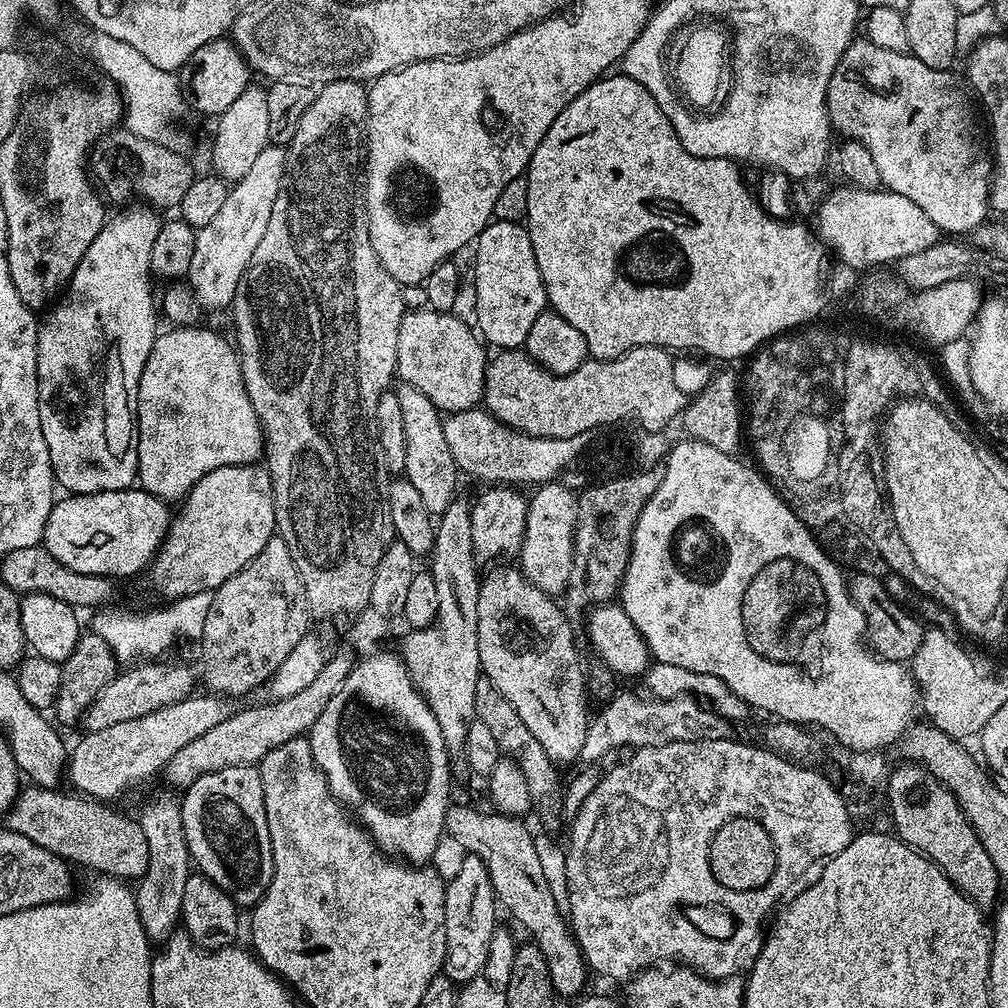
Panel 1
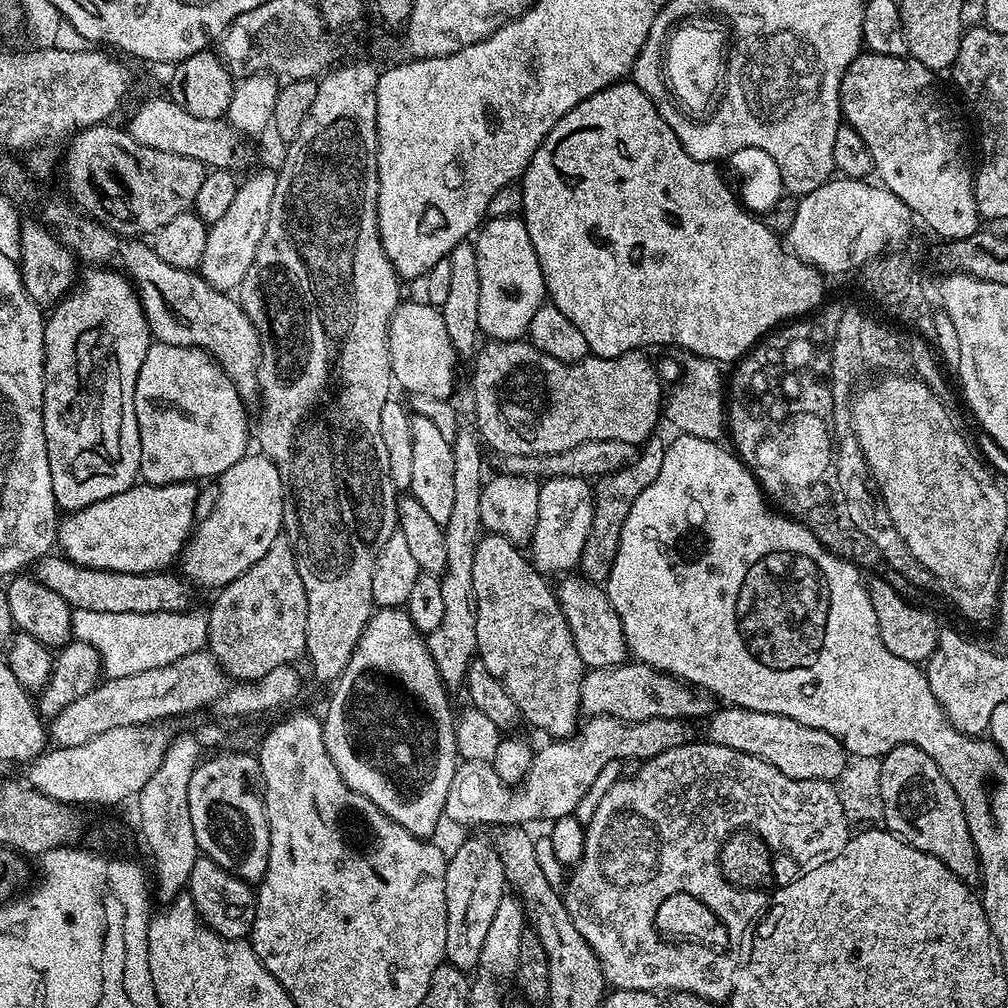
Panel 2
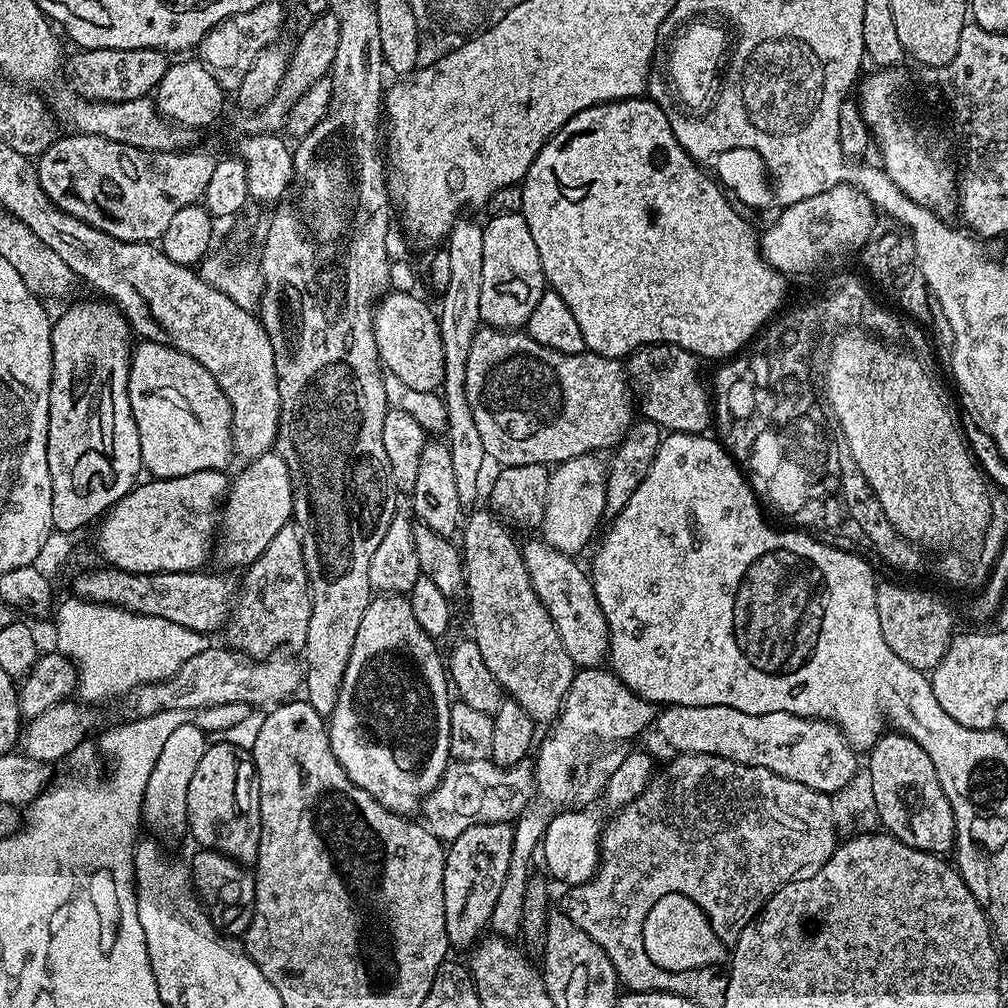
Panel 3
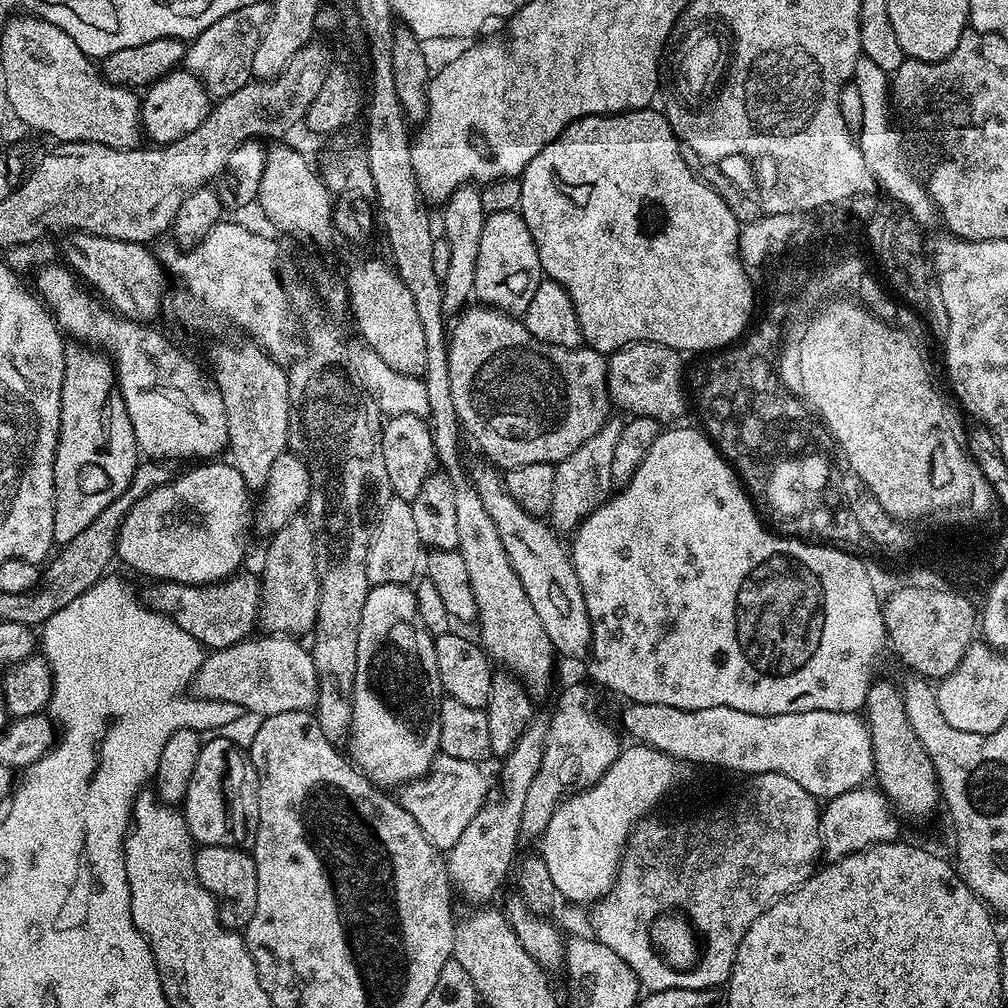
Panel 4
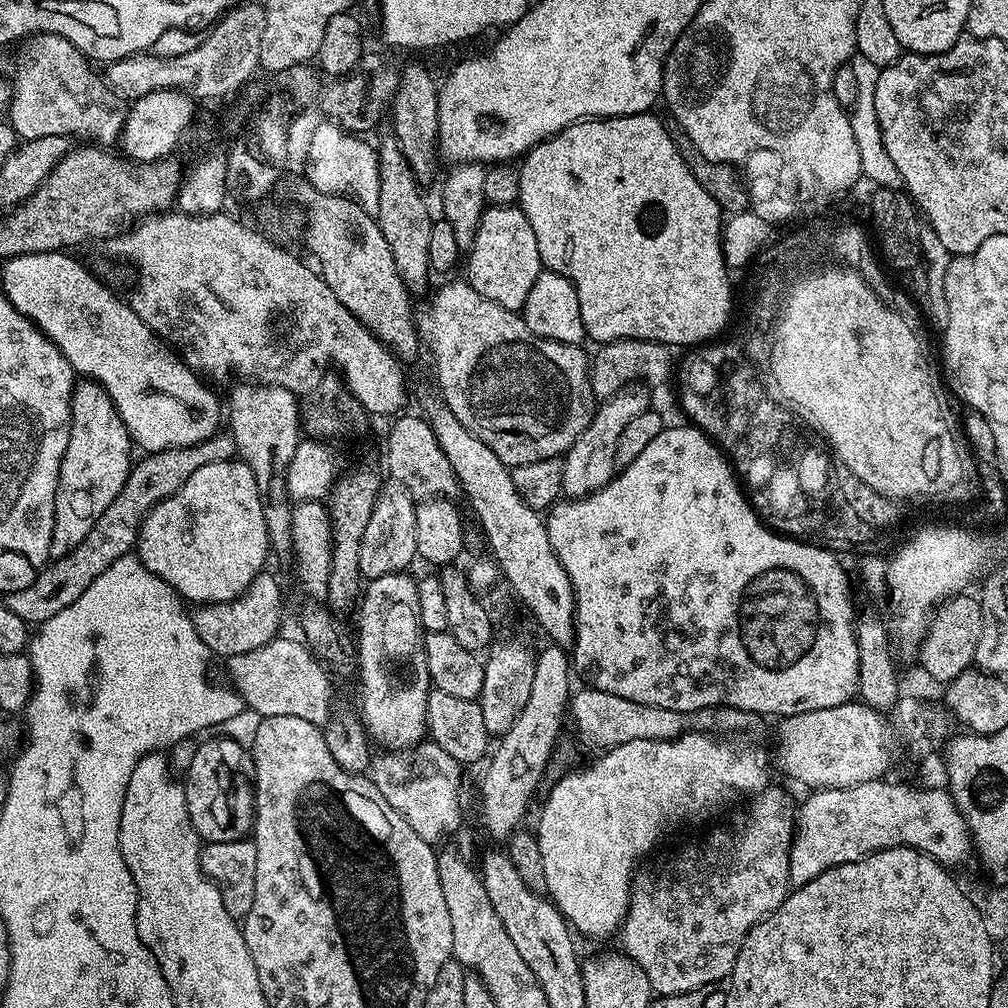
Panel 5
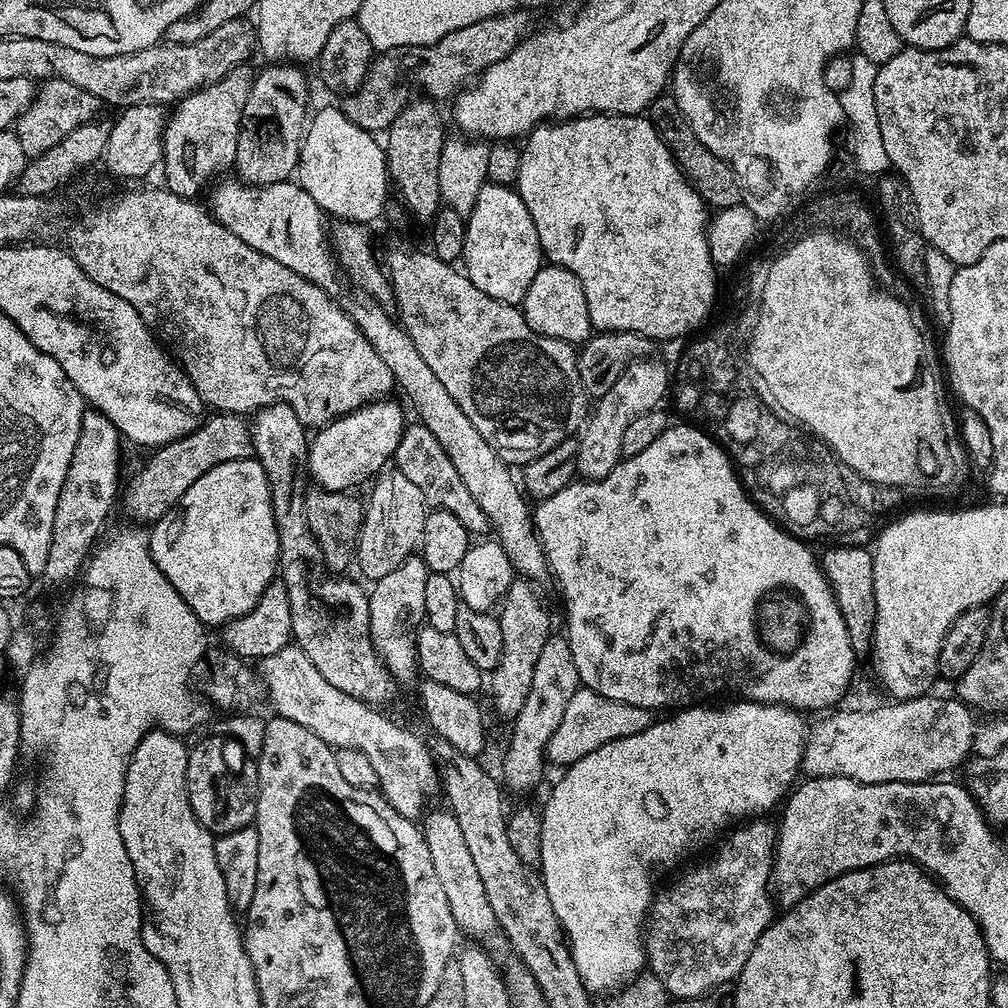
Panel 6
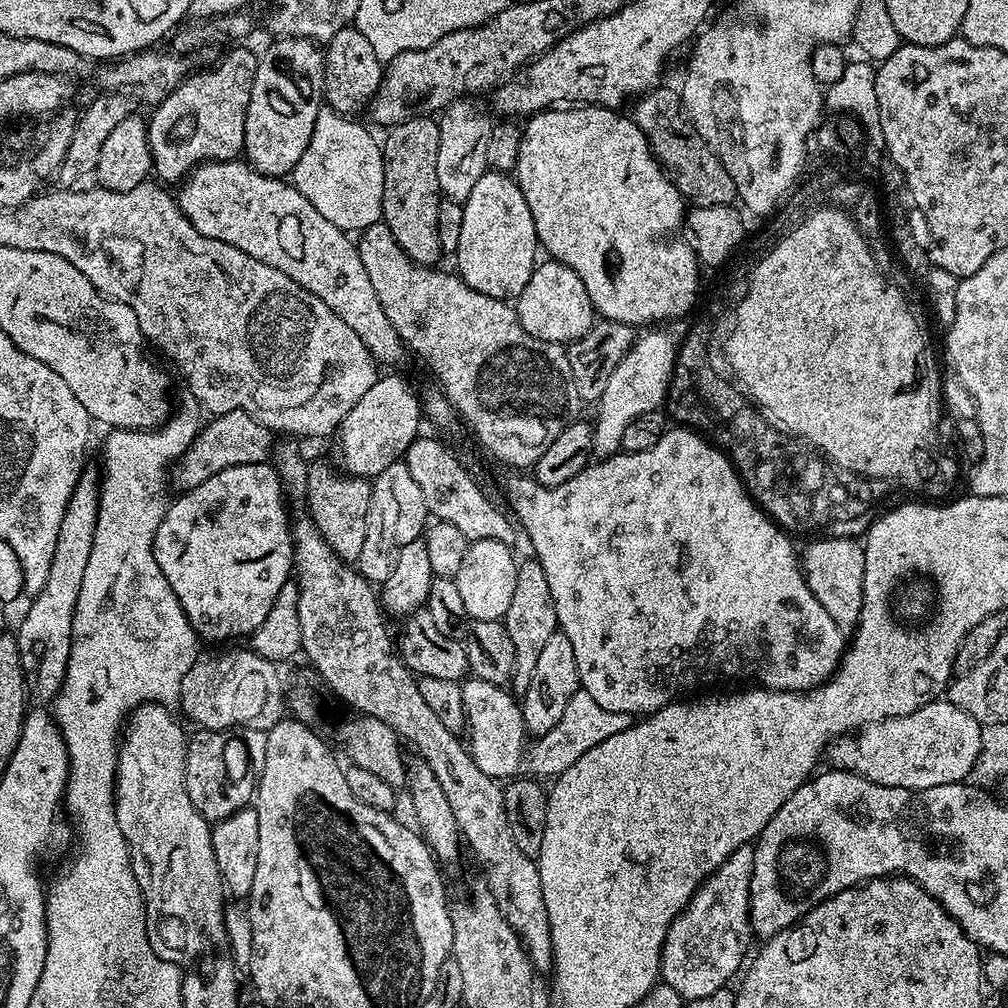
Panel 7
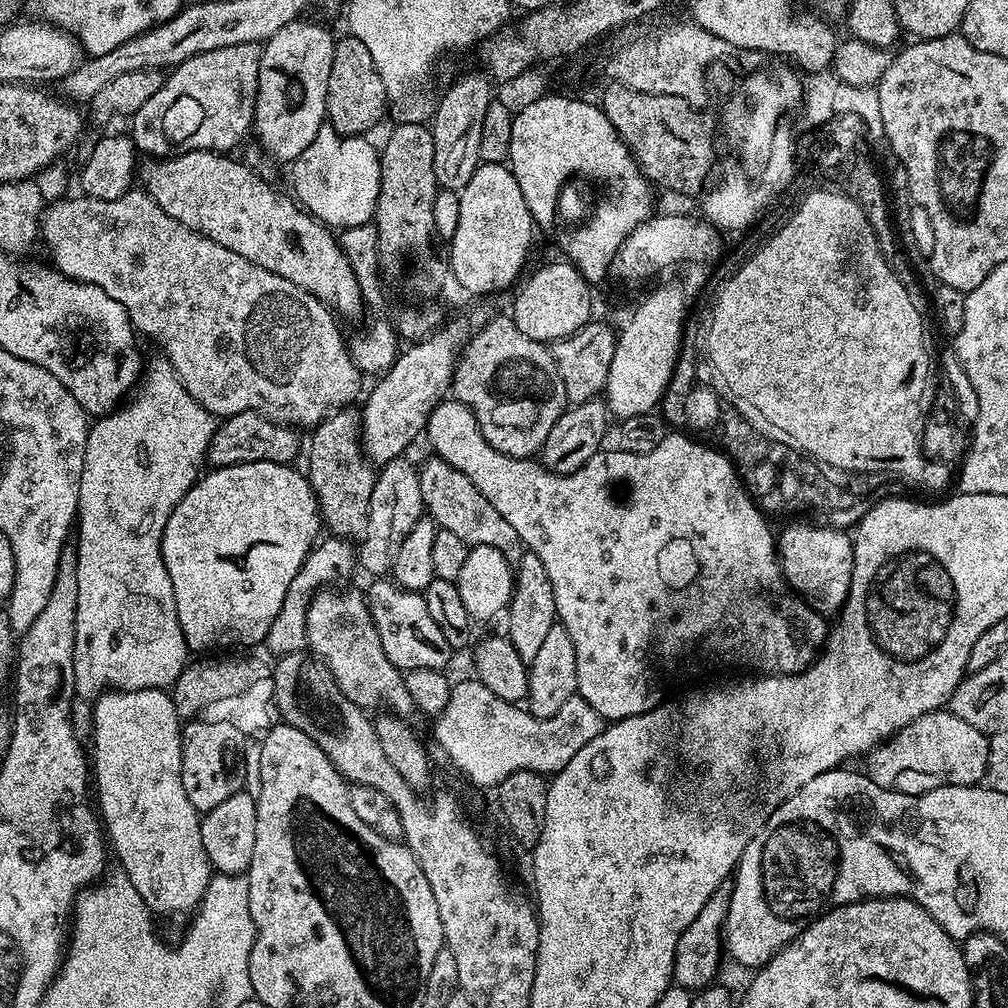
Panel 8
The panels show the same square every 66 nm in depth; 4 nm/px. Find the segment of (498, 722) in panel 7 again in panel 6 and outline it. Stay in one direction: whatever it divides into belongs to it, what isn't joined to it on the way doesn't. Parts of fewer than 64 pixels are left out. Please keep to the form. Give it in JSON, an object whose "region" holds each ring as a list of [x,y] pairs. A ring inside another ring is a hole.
{"region":[[[581,686],[577,688],[574,698],[566,702],[562,726],[554,730],[554,738],[550,738],[546,756],[551,763],[553,760],[556,764],[567,766],[586,758],[586,754],[598,750],[598,746],[606,746],[606,742],[630,738],[630,734],[642,734],[642,730],[646,730],[653,722],[654,716],[649,709],[602,698],[602,694]]]}

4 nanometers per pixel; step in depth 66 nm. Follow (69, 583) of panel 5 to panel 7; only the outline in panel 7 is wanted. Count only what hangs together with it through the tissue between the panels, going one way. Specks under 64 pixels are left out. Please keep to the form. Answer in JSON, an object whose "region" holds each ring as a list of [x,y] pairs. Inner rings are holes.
{"region":[[[230,410],[230,414],[212,416],[201,427],[200,433],[190,442],[190,446],[176,459],[170,468],[170,484],[177,493],[189,492],[194,486],[202,486],[206,478],[214,478],[230,466],[250,466],[263,464],[272,455],[274,433],[271,428],[255,420],[242,410]]]}

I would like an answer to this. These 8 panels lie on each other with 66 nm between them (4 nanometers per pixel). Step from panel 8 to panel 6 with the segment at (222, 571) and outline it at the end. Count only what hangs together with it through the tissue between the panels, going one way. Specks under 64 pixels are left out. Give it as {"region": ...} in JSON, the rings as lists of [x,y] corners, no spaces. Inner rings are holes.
{"region":[[[249,458],[222,462],[222,466],[214,466],[214,470],[202,474],[202,478],[198,478],[198,482],[182,494],[178,503],[151,525],[148,549],[158,570],[166,574],[170,586],[178,590],[186,606],[190,606],[190,610],[194,610],[196,617],[206,626],[223,626],[234,618],[250,614],[268,583],[277,579],[280,563],[278,530],[266,470],[262,470],[255,458]]]}

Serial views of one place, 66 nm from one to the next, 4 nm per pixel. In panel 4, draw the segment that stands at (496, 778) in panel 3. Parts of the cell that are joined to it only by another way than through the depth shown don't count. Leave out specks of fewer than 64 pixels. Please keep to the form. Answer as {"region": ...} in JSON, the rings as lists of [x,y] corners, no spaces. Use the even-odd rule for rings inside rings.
{"region":[[[440,754],[425,776],[411,780],[399,789],[398,803],[406,810],[406,814],[410,814],[410,818],[414,818],[414,822],[418,822],[422,834],[426,834],[435,848],[452,848],[462,835],[462,830],[474,822],[474,814],[478,814],[489,799],[488,776],[480,767],[475,760],[450,758]]]}

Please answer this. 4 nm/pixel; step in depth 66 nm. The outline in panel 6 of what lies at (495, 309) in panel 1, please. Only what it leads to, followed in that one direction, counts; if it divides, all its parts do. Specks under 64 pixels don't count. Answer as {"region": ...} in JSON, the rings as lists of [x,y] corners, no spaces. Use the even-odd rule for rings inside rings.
{"region":[[[484,184],[482,190],[478,190],[478,202],[474,202],[474,210],[467,216],[466,223],[462,268],[470,282],[474,282],[482,294],[498,298],[498,302],[523,305],[526,290],[530,290],[530,282],[534,282],[534,274],[538,274],[542,266],[542,253],[534,218],[530,218],[530,210],[526,210],[519,191],[506,184]]]}

